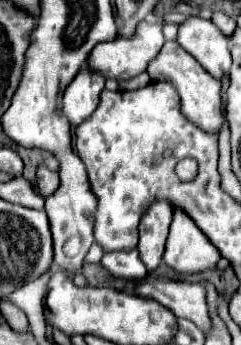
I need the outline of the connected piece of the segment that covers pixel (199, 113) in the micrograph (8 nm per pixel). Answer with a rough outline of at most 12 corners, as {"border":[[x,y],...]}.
{"border":[[176,40],[148,64],[172,82],[182,112],[206,132],[224,120],[220,82]]}

